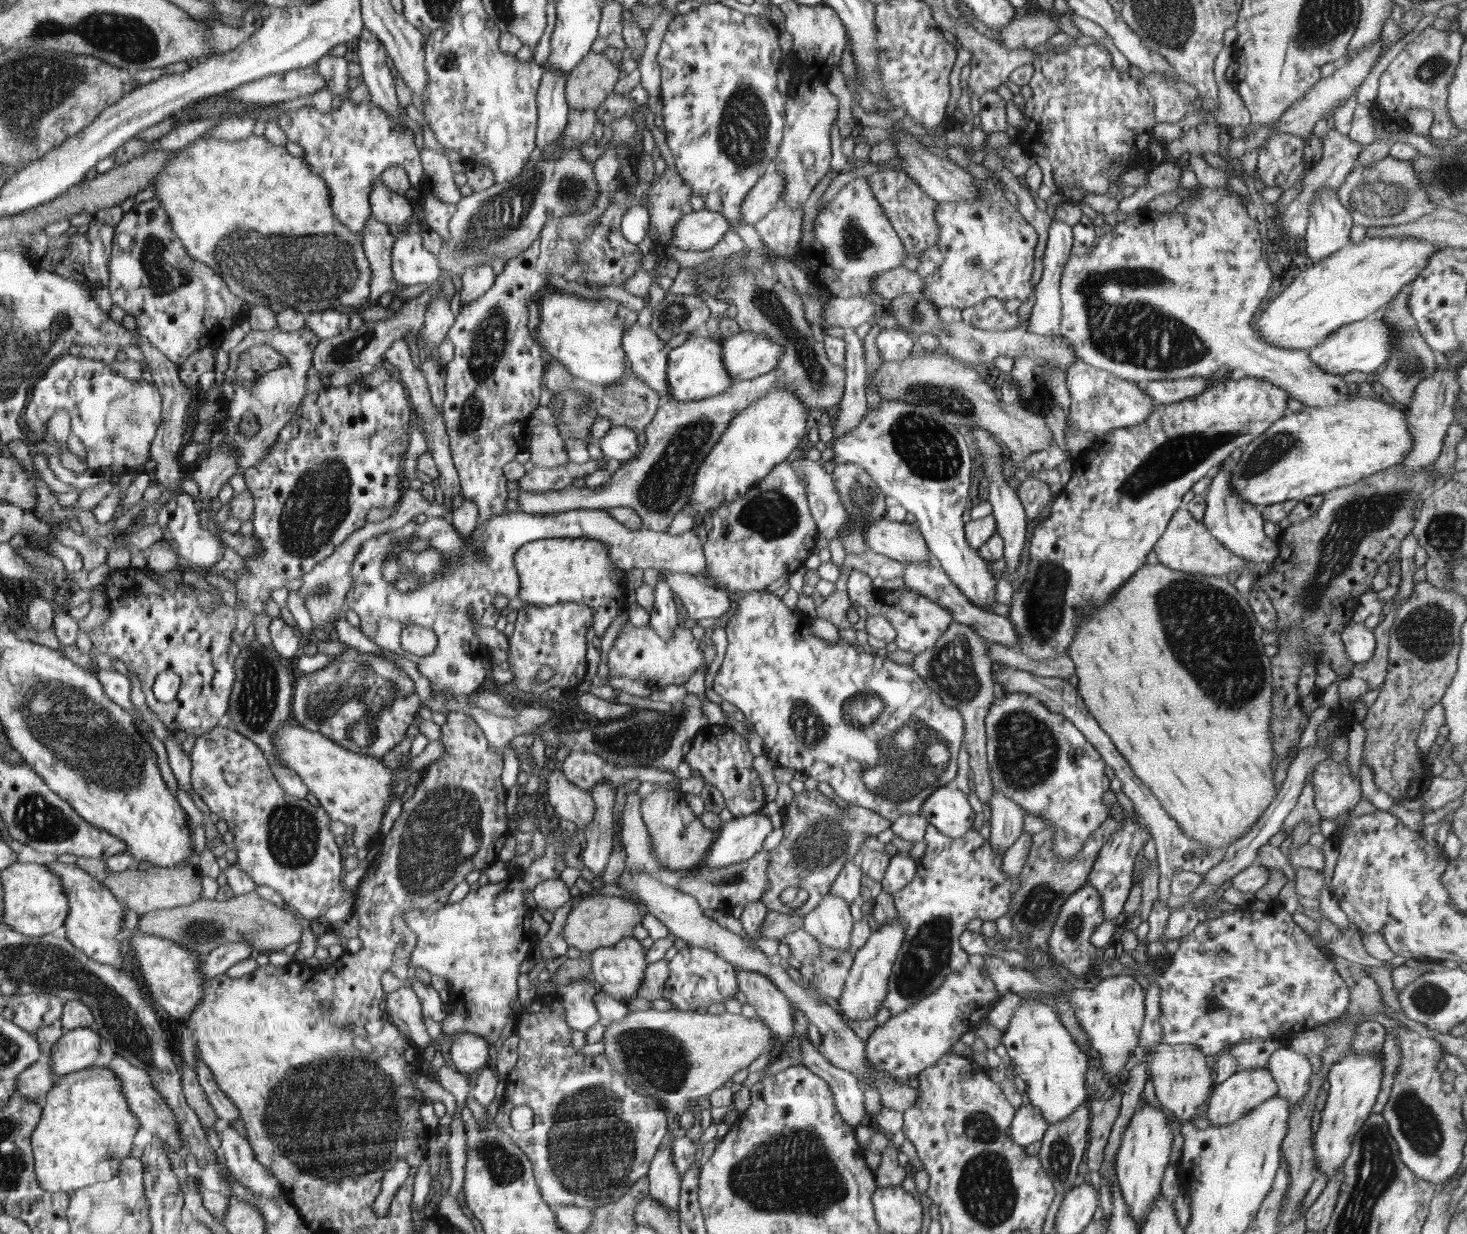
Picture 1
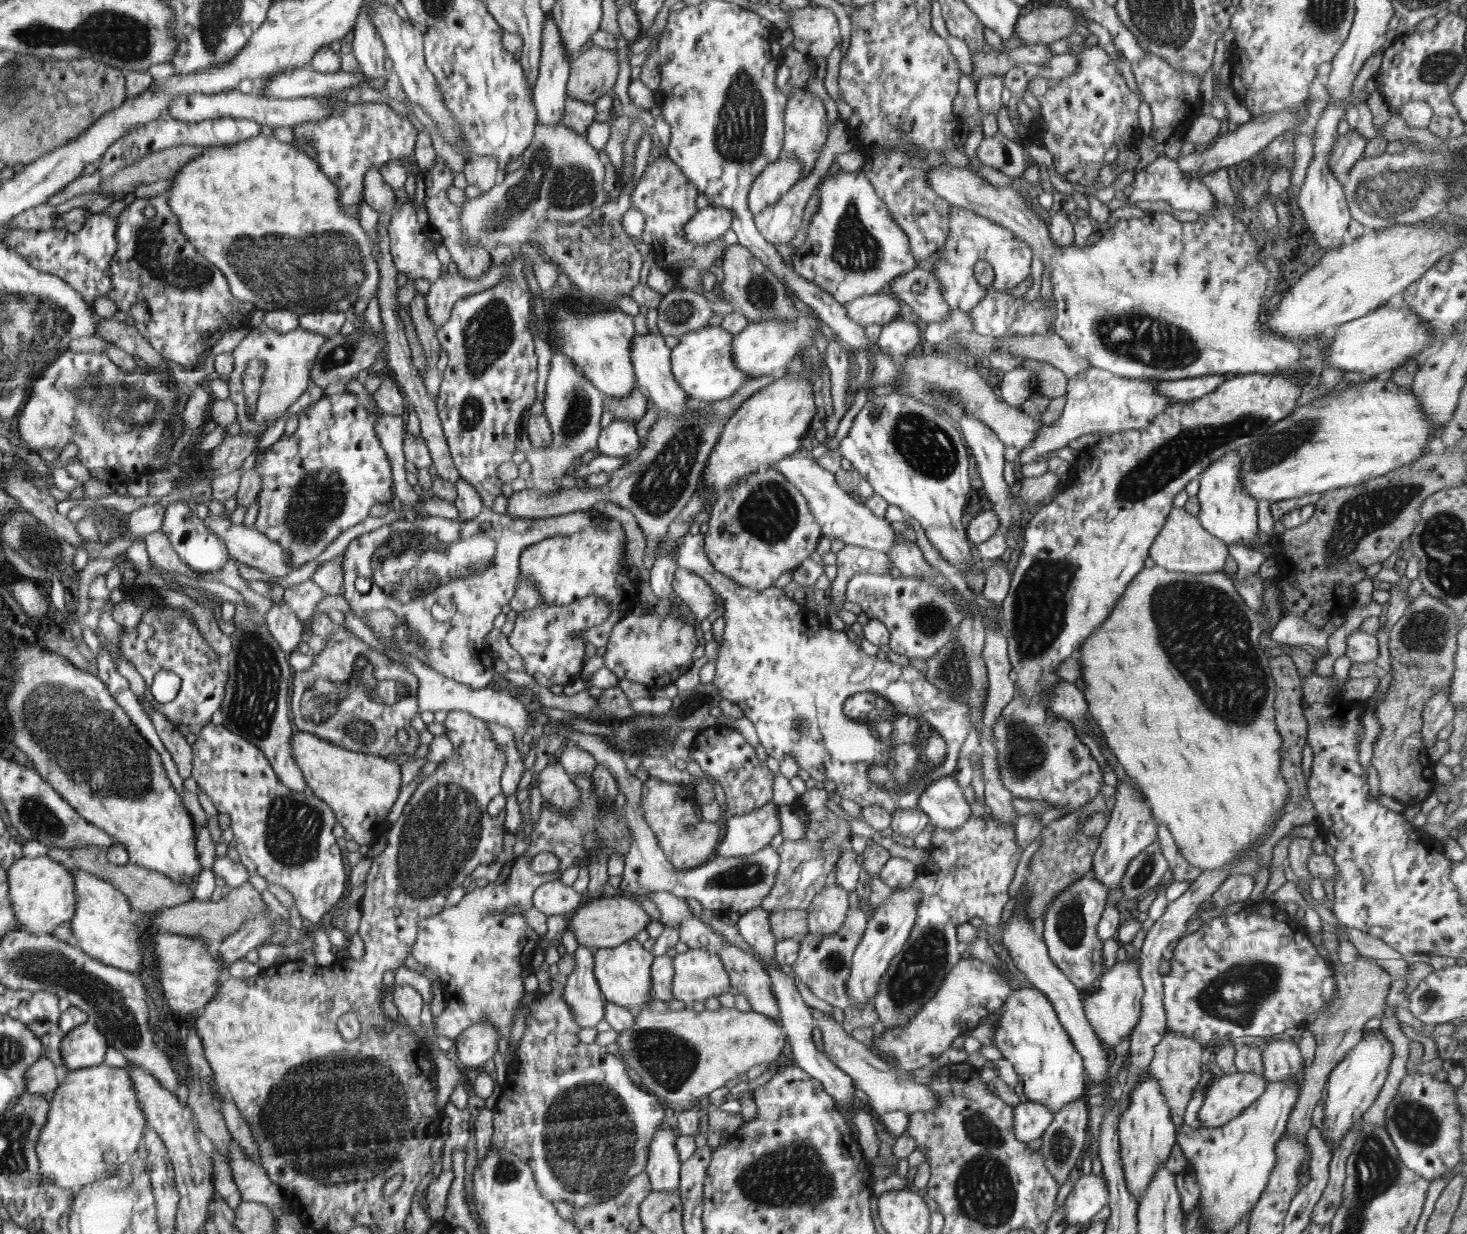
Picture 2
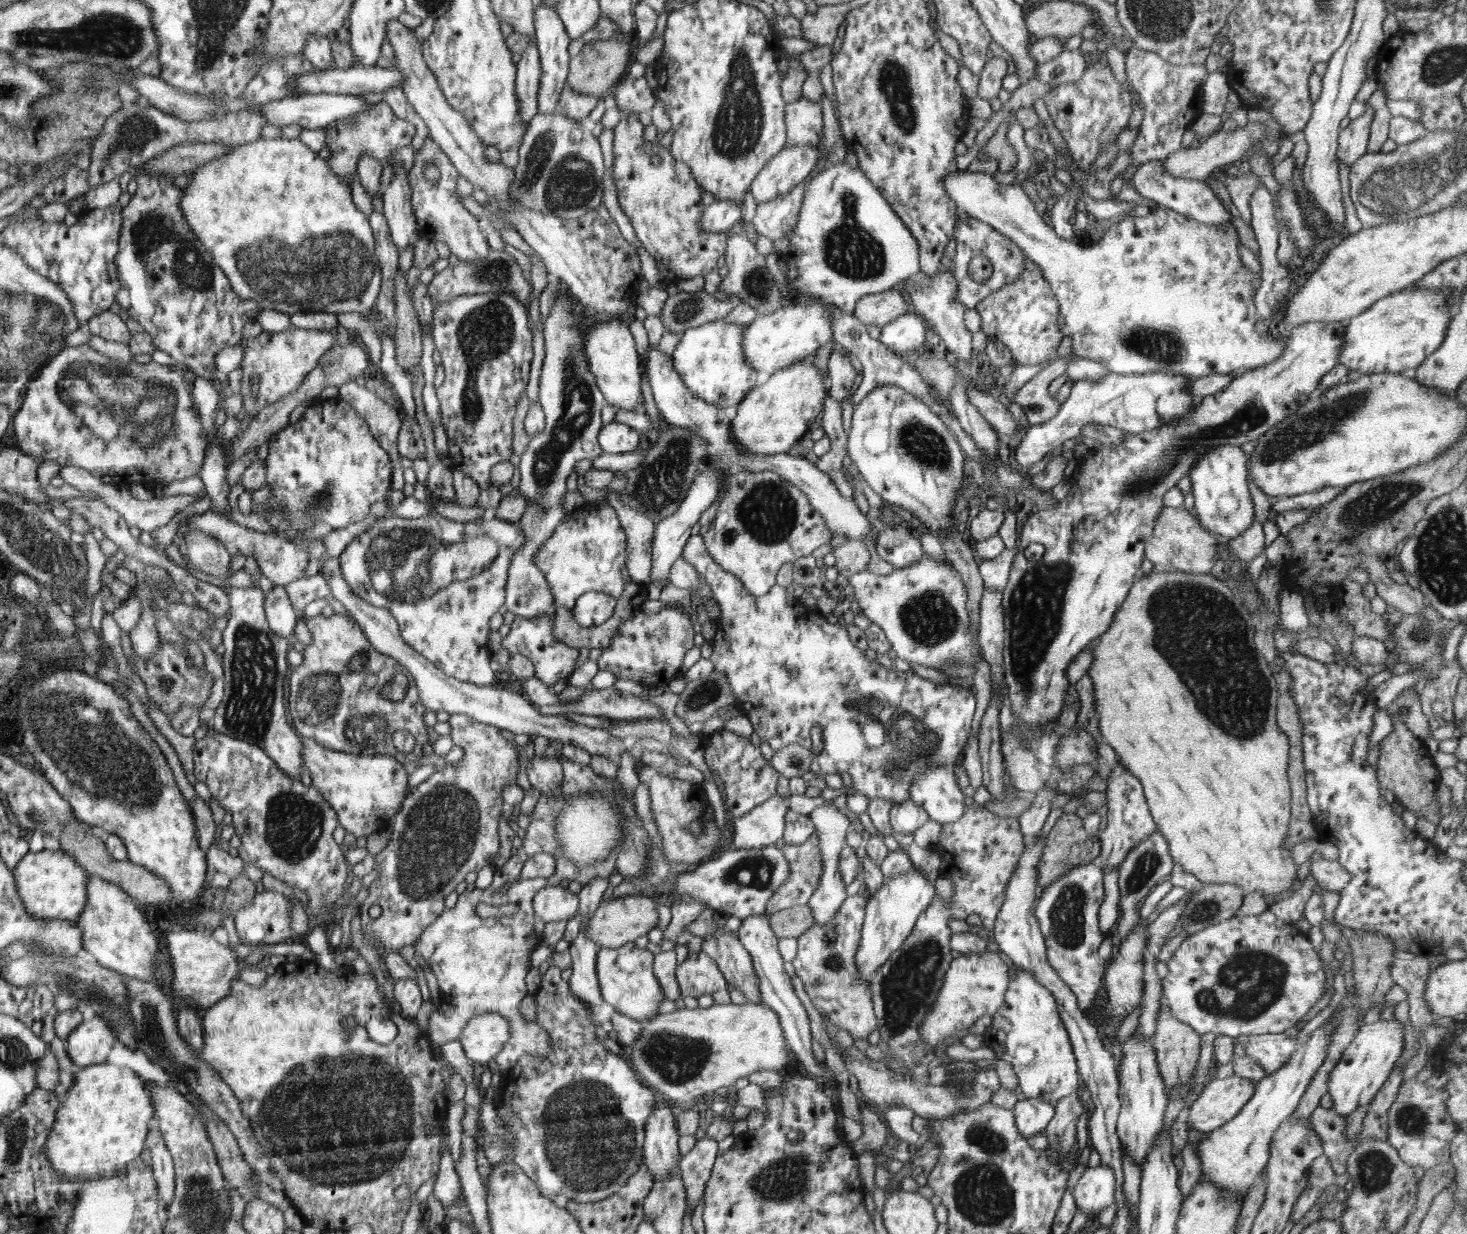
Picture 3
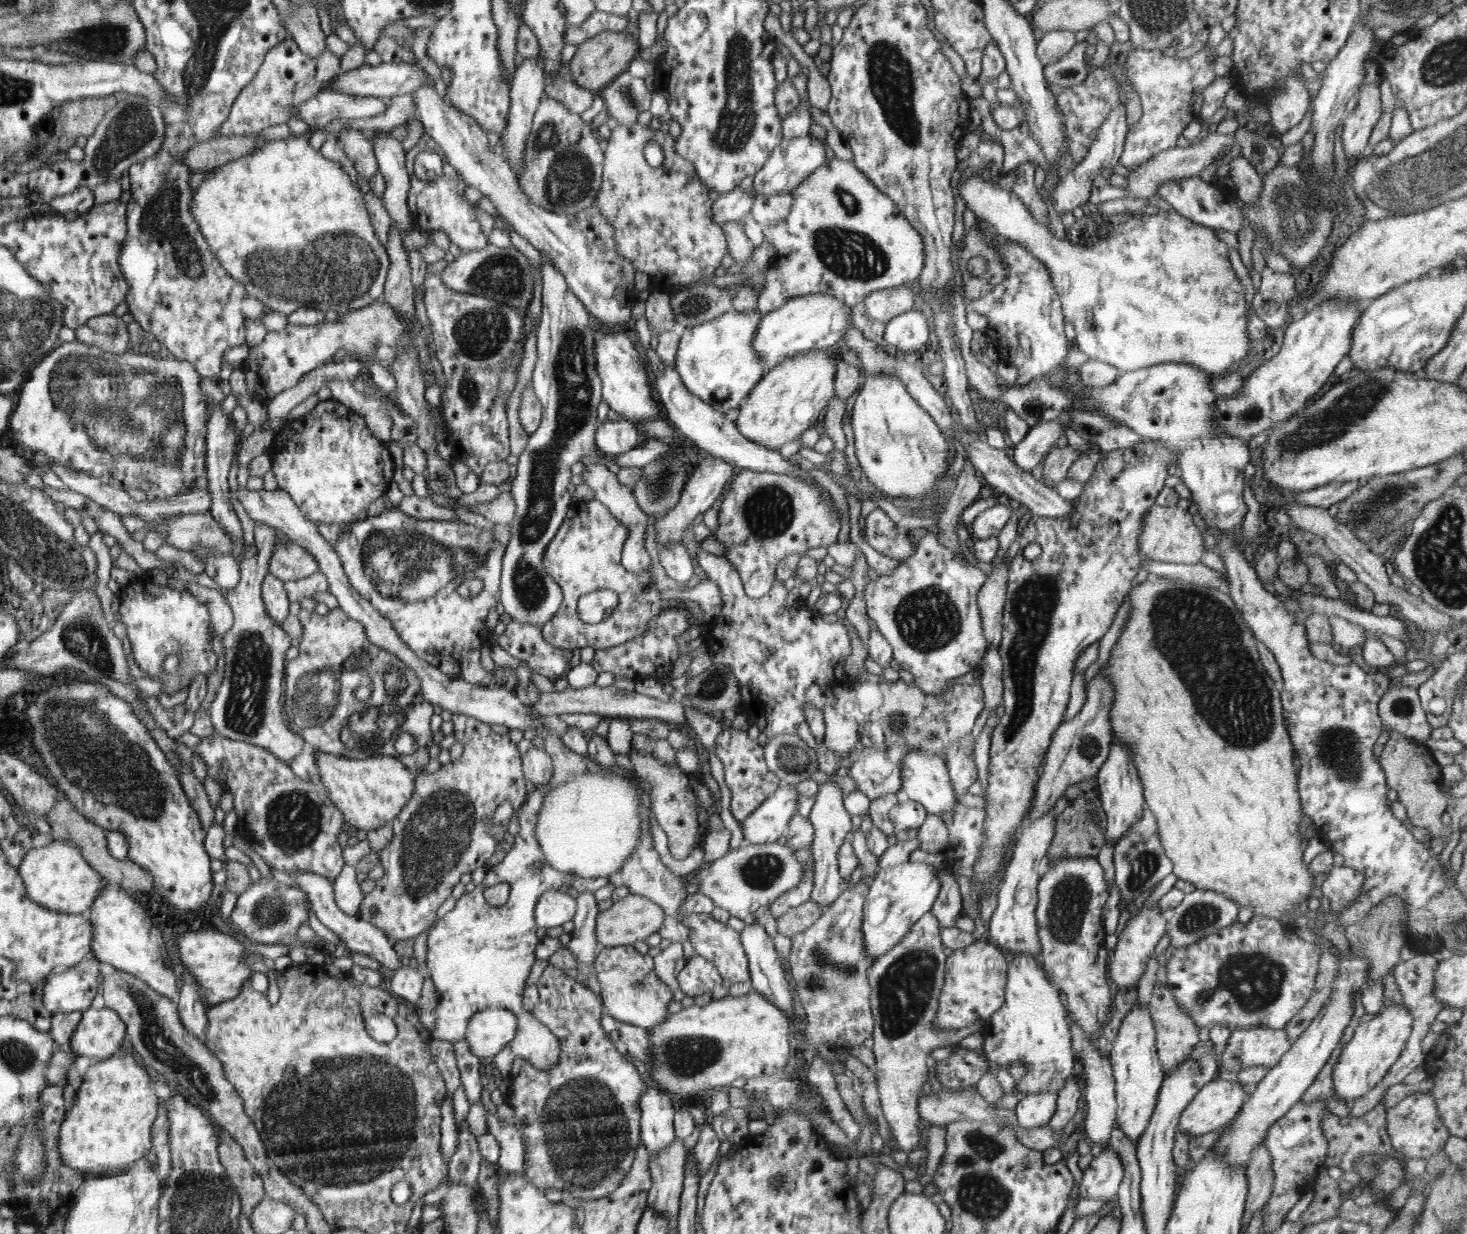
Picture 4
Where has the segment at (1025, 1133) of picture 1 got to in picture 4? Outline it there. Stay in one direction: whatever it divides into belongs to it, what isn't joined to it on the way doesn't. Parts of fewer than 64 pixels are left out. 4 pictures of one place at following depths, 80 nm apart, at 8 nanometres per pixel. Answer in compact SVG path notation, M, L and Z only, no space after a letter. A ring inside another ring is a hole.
M1051 1092L1027 1094L1013 1110L1019 1125L1025 1129L1048 1125L1055 1113L1057 1098L1058 1094Z

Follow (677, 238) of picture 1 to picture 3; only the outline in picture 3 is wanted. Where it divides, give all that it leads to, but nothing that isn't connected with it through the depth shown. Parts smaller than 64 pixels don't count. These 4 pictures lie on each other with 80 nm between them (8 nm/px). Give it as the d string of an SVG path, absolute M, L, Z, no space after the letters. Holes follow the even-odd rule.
M714 201L705 207L701 225L705 231L725 233L742 219L743 206L736 201Z

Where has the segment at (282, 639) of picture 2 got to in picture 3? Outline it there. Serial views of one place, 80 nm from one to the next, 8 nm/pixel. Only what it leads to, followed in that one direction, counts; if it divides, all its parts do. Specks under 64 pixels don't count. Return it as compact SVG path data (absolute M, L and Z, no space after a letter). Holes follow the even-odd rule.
M274 585L264 602L265 617L269 627L289 643L295 641L296 613L287 597L285 586Z

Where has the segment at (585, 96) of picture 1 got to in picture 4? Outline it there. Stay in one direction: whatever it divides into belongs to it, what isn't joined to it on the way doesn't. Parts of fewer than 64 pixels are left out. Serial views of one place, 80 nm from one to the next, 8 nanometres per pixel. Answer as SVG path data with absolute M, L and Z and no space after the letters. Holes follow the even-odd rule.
M628 28L621 31L602 31L579 44L568 65L576 84L593 92L608 86L621 75L628 68L630 60L636 56L636 52L638 42L634 40L634 34Z

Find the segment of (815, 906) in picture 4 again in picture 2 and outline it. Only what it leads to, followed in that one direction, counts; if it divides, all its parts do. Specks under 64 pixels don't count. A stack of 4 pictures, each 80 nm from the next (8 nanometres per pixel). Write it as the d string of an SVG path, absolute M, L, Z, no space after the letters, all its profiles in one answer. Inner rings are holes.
M786 909L769 913L770 932L775 940L796 940L808 934L808 913L804 909Z

